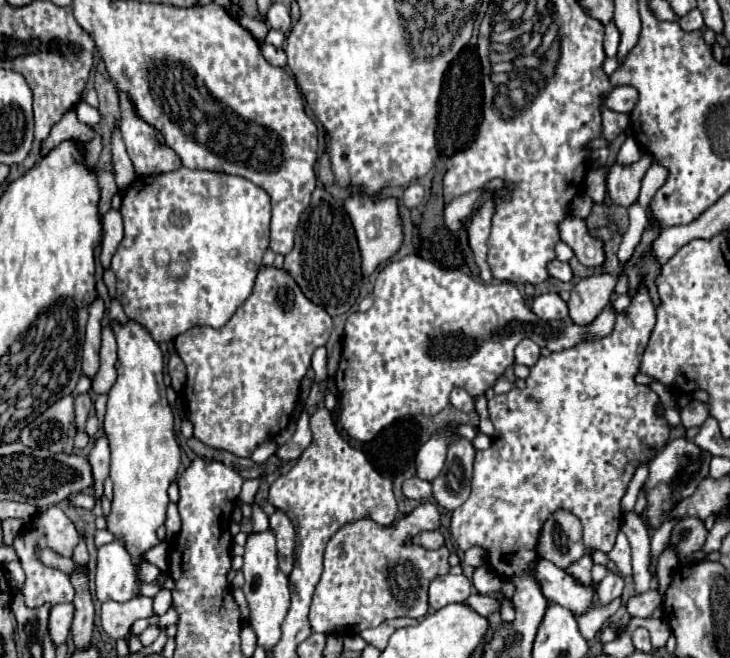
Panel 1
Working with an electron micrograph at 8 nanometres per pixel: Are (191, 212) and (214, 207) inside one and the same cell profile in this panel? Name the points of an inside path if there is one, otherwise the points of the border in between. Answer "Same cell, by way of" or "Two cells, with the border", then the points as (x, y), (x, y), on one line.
Same cell, by way of (203, 211)

